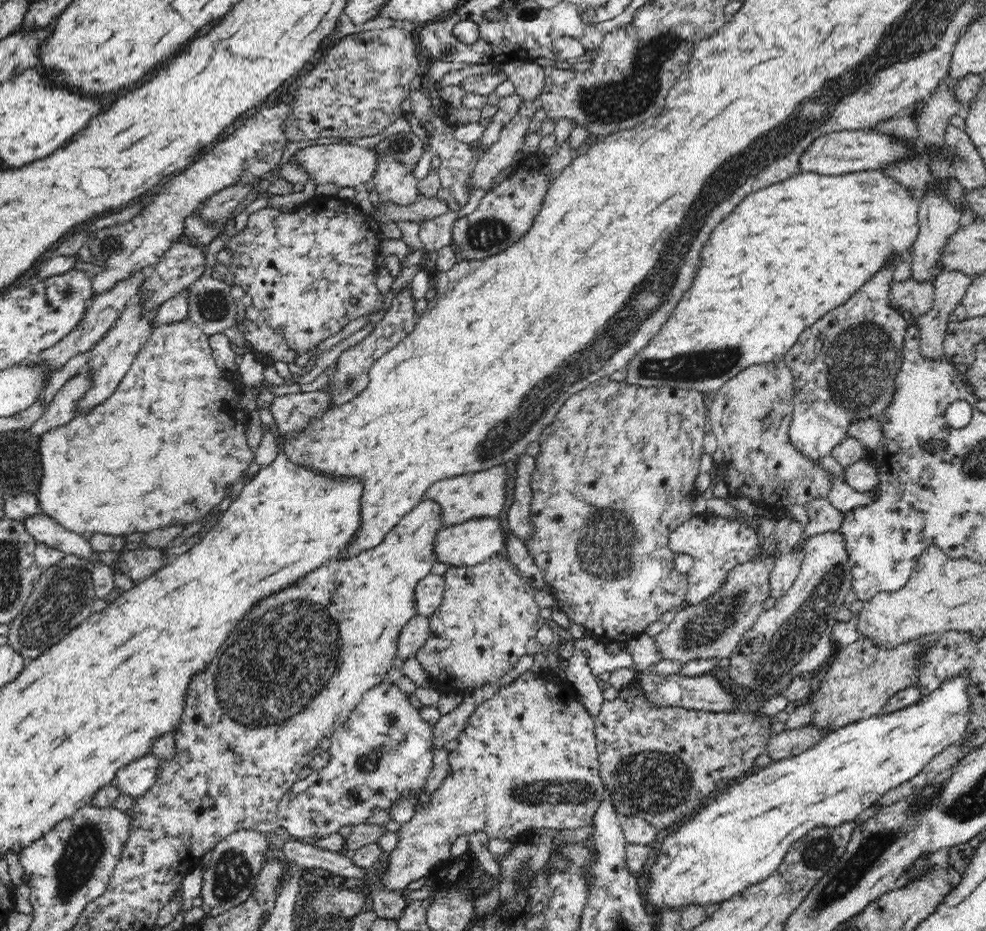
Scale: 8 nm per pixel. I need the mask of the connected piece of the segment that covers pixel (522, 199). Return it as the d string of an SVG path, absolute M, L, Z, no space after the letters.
M524 154L513 166L512 175L488 192L477 209L466 217L456 219L453 224L453 245L461 260L483 260L517 243L532 228L535 216L542 208L545 196L554 182L556 174L544 173L544 157Z

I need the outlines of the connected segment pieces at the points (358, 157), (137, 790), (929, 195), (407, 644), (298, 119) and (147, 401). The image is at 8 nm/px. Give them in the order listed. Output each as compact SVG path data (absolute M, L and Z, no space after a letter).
M328 144L328 146L308 146L293 156L301 166L314 178L316 185L333 182L337 188L355 188L374 180L377 169L377 154L375 150L360 148L352 144Z
M150 752L122 767L116 773L113 784L120 789L121 794L142 796L155 785L160 768L161 762Z
M934 189L926 190L920 194L920 234L918 234L918 240L914 244L914 262L912 262L911 279L916 282L935 281L935 278L944 271L941 268L939 260L946 250L946 243L948 239L960 228L960 218L962 218L962 212L951 204L944 195L940 193L934 193Z
M417 615L412 618L400 634L398 642L397 660L403 662L414 657L430 638L430 618L428 615Z
M396 26L371 29L341 38L324 55L324 60L316 63L310 74L301 75L297 91L293 98L292 118L288 120L286 137L288 141L300 142L319 138L362 138L382 133L398 118L404 116L402 102L409 98L410 82L416 75L422 74L427 60L418 57L414 30L410 32Z
M188 316L176 322L156 325L154 332L136 355L130 370L124 375L122 382L118 384L118 388L114 390L112 396L90 410L78 412L68 424L50 429L41 436L39 451L43 472L40 488L36 495L39 507L44 514L51 516L66 530L88 536L100 532L100 534L120 537L134 532L146 533L170 525L182 525L184 528L187 524L204 520L214 510L214 507L228 496L227 490L230 490L238 481L242 481L246 474L252 473L249 467L255 462L255 451L250 449L246 437L250 415L246 409L240 406L239 400L239 396L242 396L246 387L238 375L233 377L233 373L228 373L217 365L208 338L209 336L200 326Z

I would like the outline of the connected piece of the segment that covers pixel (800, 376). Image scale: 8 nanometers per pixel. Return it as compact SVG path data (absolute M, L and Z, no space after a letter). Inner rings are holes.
M888 266L888 268L880 270L880 272L878 272L878 274L876 274L876 276L874 276L868 284L864 284L864 288L860 288L860 292L856 292L856 294L852 296L852 300L848 300L844 306L840 306L840 308L836 308L836 310L828 312L828 316L820 318L816 326L812 326L812 328L808 328L808 330L804 330L804 332L802 332L802 336L800 336L800 340L798 340L798 342L796 342L796 344L794 344L794 346L792 346L792 348L788 351L788 354L785 354L783 357L785 359L785 363L789 366L789 369L794 375L793 389L795 390L795 393L793 398L793 413L789 426L789 437L791 443L808 458L818 460L823 456L828 456L828 454L830 455L834 446L842 444L842 442L849 437L849 428L852 424L859 420L875 418L876 415L881 414L881 412L884 412L884 410L889 407L889 404L892 400L894 400L894 396L896 396L895 376L901 369L903 355L902 349L906 329L910 325L908 325L908 322L902 317L903 312L898 310L898 307L889 299L889 292L891 289L890 282L893 281L892 272L894 272L894 268L892 268L892 266Z

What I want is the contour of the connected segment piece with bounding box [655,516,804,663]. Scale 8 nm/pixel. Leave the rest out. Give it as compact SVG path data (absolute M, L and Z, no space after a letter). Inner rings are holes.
M792 516L777 521L772 535L772 552L735 566L728 573L726 582L712 598L696 606L683 607L678 611L674 621L668 624L661 634L656 636L656 646L662 657L681 663L690 660L730 657L742 636L754 627L756 620L764 614L763 603L771 597L770 578L772 567L782 556L792 552L800 544L804 527Z

